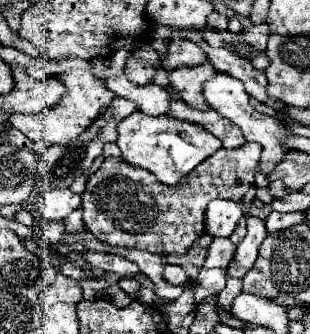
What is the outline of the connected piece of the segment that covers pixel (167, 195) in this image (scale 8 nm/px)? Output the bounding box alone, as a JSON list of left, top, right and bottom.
[82,142,260,254]

